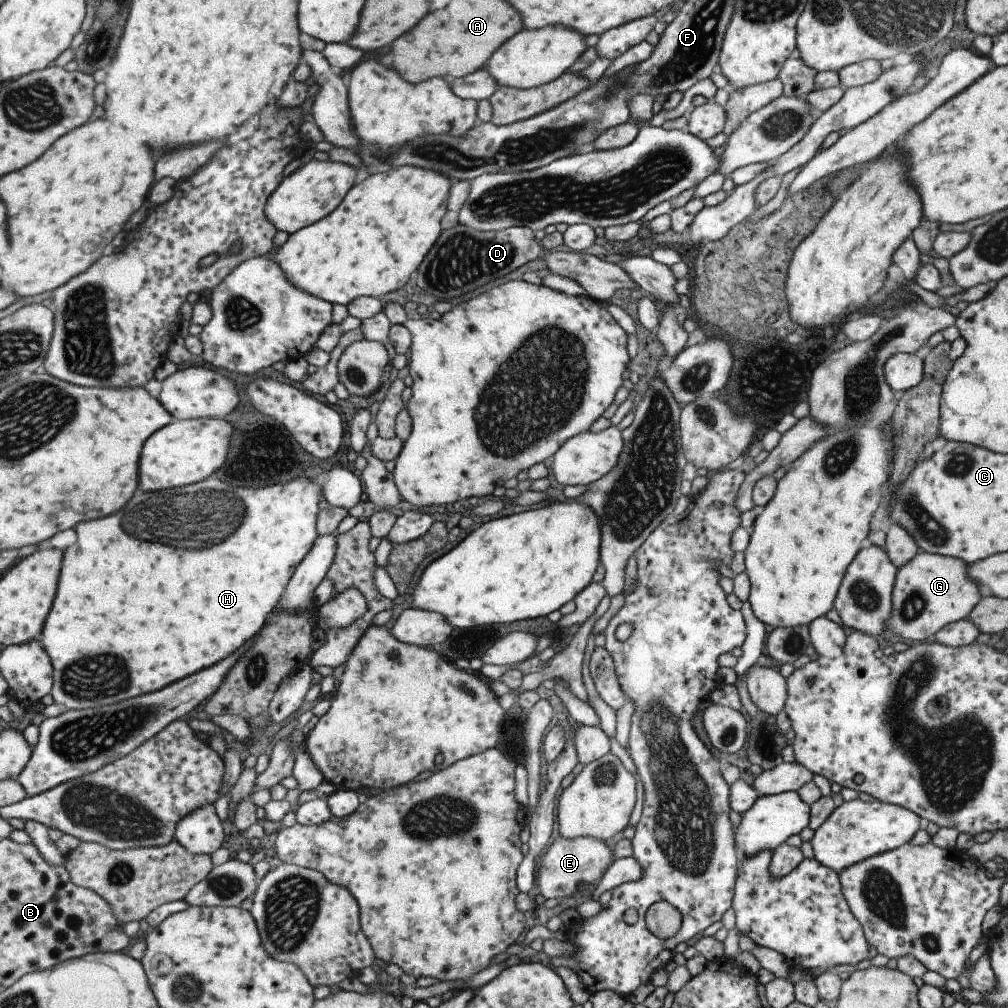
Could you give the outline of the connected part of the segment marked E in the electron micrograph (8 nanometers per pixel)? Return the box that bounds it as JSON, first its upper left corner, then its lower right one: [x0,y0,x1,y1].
[535,837,613,899]

